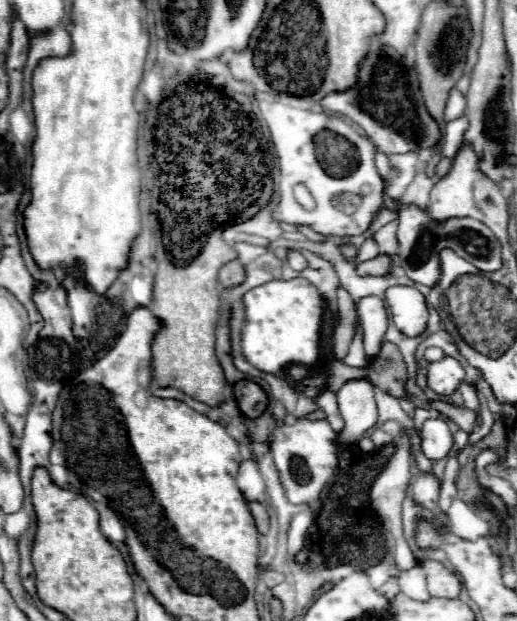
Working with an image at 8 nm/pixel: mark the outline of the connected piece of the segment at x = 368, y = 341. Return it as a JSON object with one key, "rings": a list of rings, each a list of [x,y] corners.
{"rings":[[[367,296],[357,302],[359,318],[361,318],[361,328],[363,328],[363,348],[365,348],[365,358],[367,362],[373,362],[379,356],[383,336],[387,332],[387,308],[383,298],[377,296]]]}

